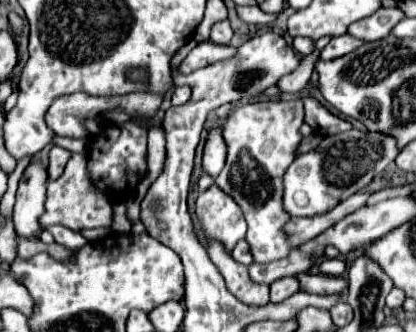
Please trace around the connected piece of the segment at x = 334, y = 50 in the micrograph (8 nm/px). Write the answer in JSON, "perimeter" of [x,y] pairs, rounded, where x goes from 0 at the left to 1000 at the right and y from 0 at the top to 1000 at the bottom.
{"perimeter":[[[817,105],[817,111],[803,111],[793,117],[793,130],[774,148],[769,160],[769,178],[788,184],[788,178],[813,178],[822,166],[837,166],[846,154],[856,154],[875,123],[870,117],[851,117],[846,105]]]}

